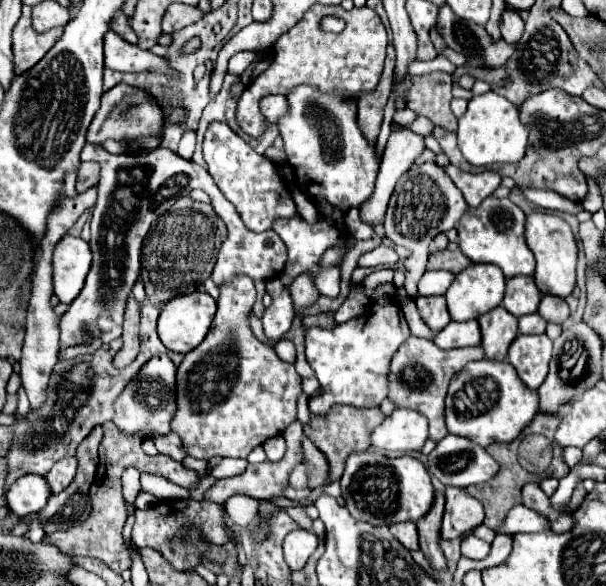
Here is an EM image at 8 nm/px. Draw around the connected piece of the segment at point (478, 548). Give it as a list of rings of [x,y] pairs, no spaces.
[[[469,536],[465,540],[461,540],[461,556],[465,558],[473,558],[473,560],[483,560],[485,556],[489,556],[491,544],[483,542],[475,536]]]

